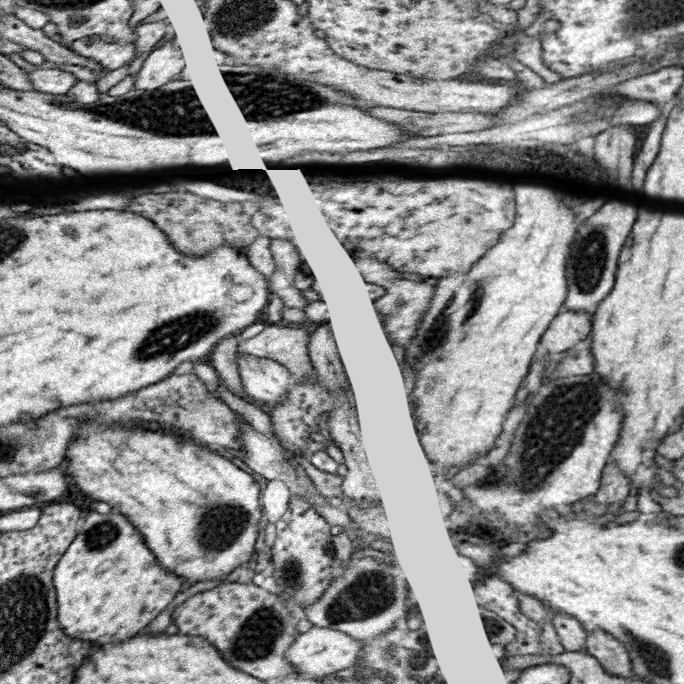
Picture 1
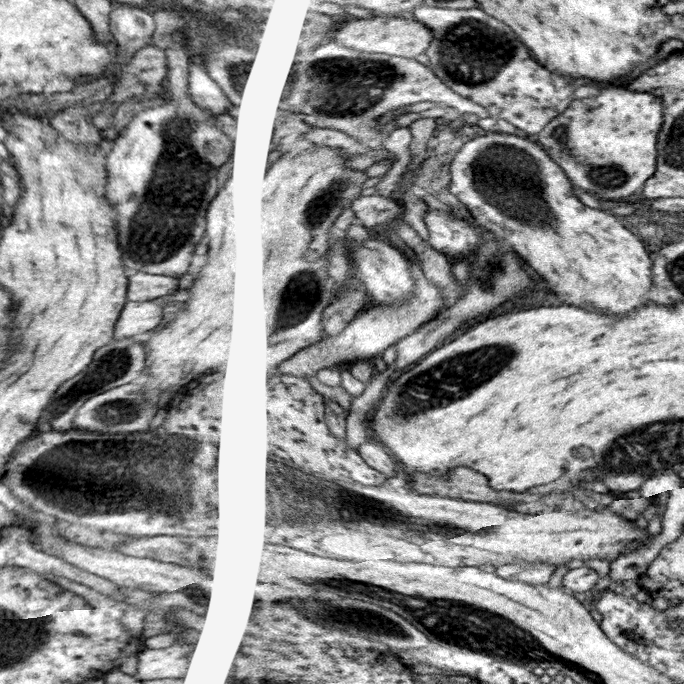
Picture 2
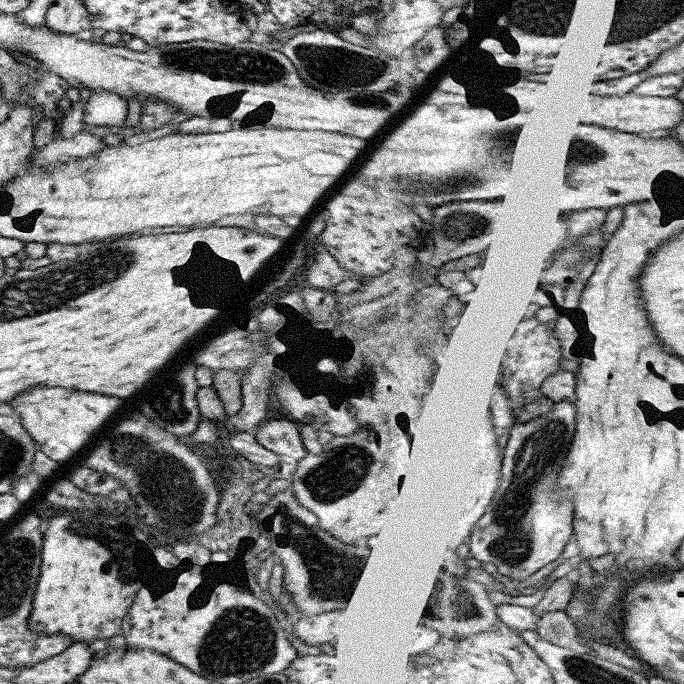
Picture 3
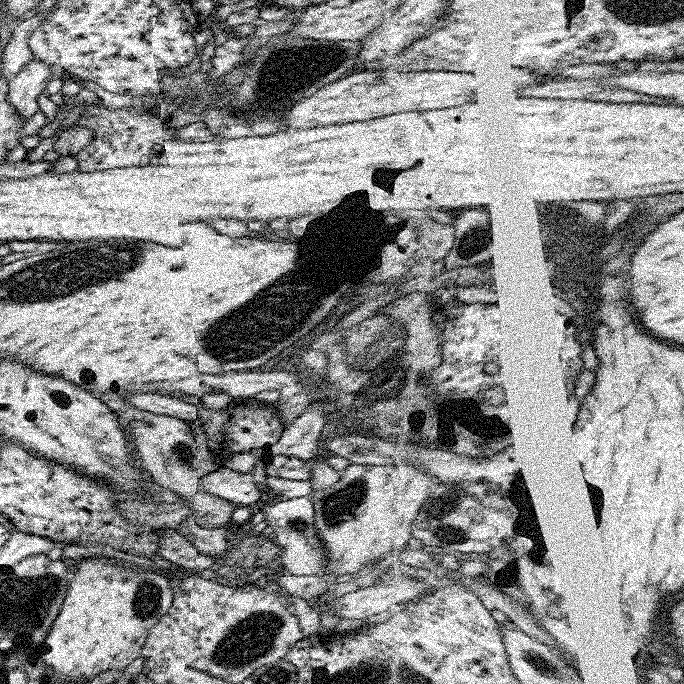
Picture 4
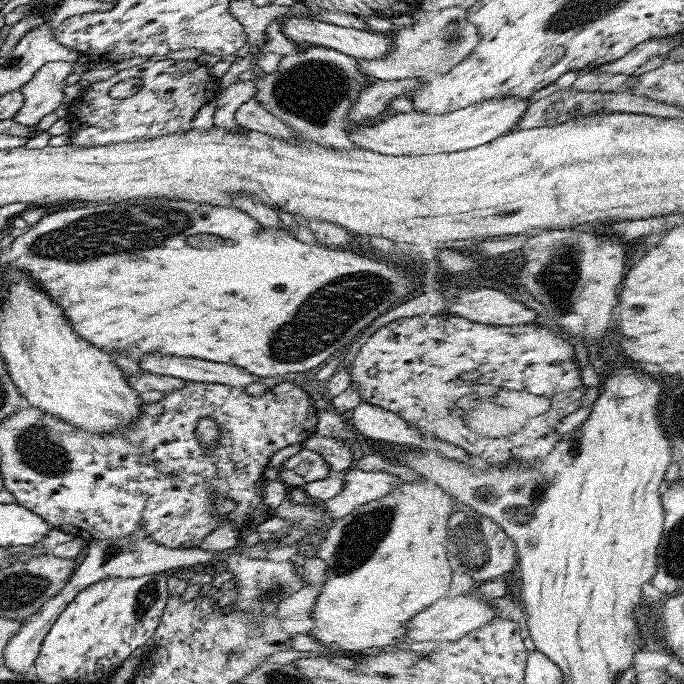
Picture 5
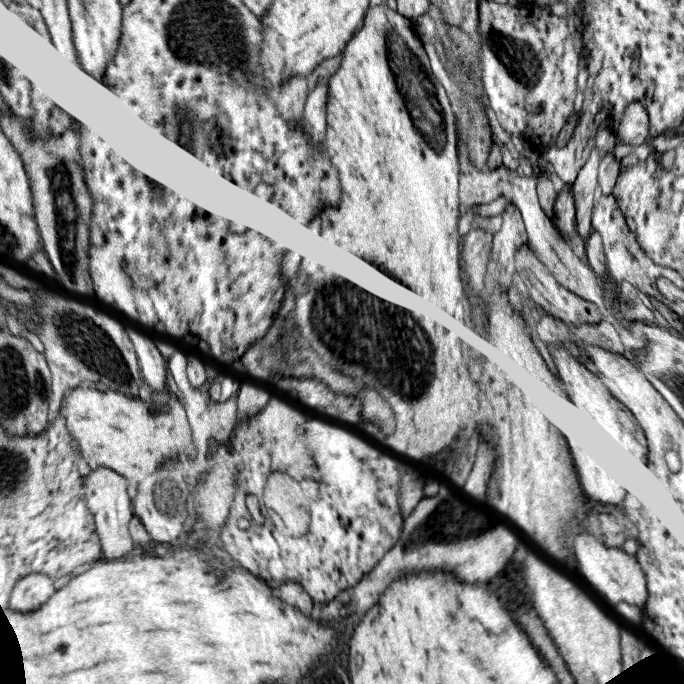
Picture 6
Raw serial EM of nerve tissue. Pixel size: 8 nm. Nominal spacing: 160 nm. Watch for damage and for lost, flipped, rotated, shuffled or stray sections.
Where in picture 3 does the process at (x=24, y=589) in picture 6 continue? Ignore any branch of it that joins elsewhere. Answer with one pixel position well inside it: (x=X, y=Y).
(x=578, y=675)

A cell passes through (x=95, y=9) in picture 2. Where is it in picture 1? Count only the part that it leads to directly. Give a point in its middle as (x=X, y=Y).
(x=615, y=658)

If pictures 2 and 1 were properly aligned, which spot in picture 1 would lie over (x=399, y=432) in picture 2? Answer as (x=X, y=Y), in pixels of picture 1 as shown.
(x=253, y=274)

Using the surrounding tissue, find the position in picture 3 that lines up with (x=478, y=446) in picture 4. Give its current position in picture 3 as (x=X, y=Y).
(x=526, y=457)

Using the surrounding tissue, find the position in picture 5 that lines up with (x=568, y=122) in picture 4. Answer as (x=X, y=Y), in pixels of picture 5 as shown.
(x=534, y=152)

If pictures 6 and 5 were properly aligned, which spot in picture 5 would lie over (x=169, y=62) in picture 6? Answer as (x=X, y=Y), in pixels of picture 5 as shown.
(x=70, y=480)

